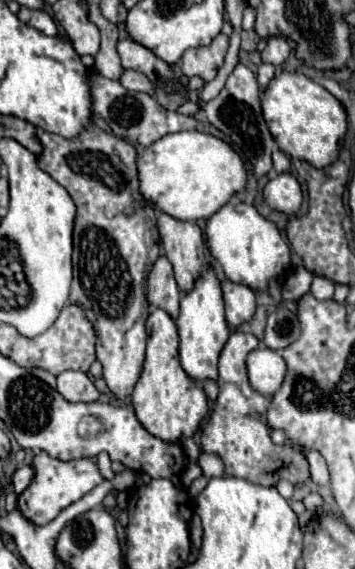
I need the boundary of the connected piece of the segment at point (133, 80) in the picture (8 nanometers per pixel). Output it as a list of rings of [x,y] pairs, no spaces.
[[[124,70],[120,76],[120,84],[128,90],[146,92],[146,94],[152,94],[152,90],[154,90],[154,86],[148,82],[148,78],[144,78],[144,74],[134,72],[134,70]]]

